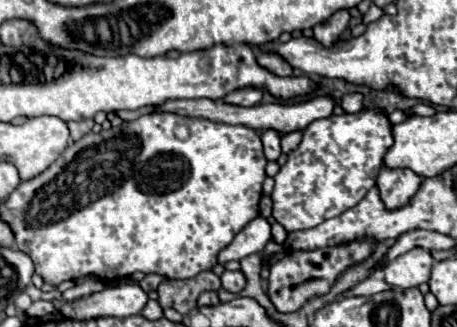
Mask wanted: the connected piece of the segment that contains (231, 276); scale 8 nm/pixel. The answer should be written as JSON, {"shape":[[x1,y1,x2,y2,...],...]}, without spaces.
{"shape":[[225,270,223,276,221,276,221,286,227,292,235,292,237,294,237,292,243,290,243,284,245,284,243,272,229,272,229,270]]}

